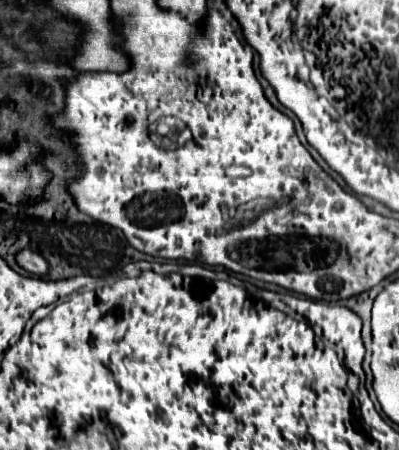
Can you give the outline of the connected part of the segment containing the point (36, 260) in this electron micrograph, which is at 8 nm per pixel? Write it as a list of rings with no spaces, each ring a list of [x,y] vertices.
[[[22,250],[22,252],[16,254],[16,258],[18,258],[18,262],[20,262],[22,268],[26,268],[28,272],[32,272],[32,274],[36,274],[36,276],[44,276],[46,270],[48,270],[48,268],[46,268],[48,262],[46,262],[40,254],[36,254],[36,252],[32,252],[32,250]]]

